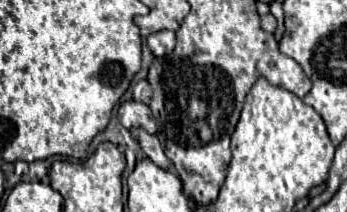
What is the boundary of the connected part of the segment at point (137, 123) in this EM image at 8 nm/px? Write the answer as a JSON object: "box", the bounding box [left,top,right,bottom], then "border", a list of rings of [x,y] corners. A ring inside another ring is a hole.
{"box":[118,100,156,134],"border":[[[128,100],[124,104],[120,104],[120,110],[118,110],[118,118],[122,122],[124,128],[144,128],[148,130],[150,134],[156,134],[156,122],[152,120],[152,114],[150,114],[150,108],[142,102],[136,102],[136,100]]]}

